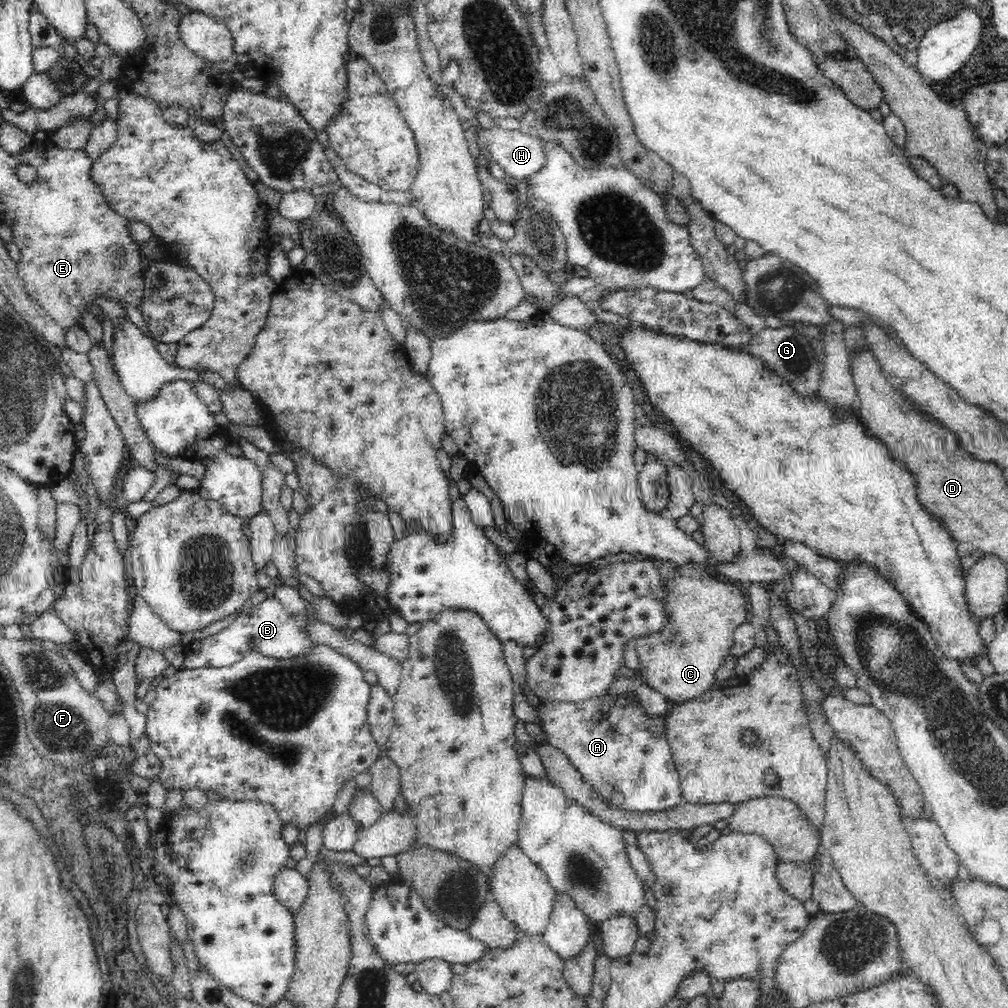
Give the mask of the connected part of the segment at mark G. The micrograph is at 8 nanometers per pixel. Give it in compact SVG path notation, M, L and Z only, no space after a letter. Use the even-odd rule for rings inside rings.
M787 323L787 326L782 328L760 329L752 334L745 351L760 358L768 368L776 371L781 377L785 377L785 380L800 396L819 396L818 384L820 384L822 364L816 358L816 351L808 339L802 332L798 332L794 324Z

